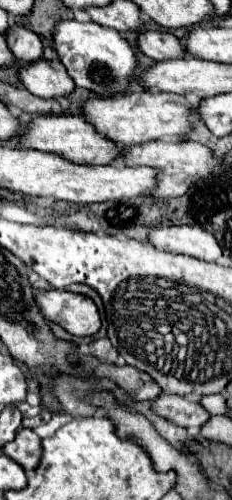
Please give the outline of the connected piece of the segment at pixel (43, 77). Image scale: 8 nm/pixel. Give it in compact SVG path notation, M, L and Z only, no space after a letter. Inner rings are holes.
M59 60L33 62L19 72L19 78L31 94L45 100L69 96L75 90L73 78L67 74L65 66Z

